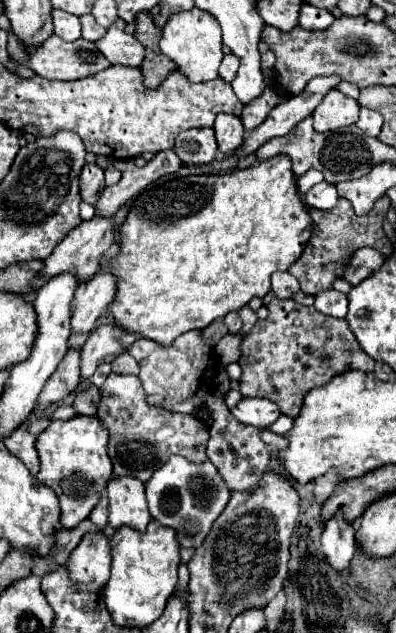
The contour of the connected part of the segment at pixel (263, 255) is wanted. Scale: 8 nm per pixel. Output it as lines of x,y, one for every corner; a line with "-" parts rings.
280,153
268,161
262,161
256,167
248,169
238,169
226,175
188,175
182,179
172,179
162,185
156,185
144,193
140,193
126,217
126,221
120,227
120,253
116,259
110,259
110,267
118,277
118,291
116,299
108,307
110,315
116,319
116,325
122,329
128,329
132,333
144,335
152,341
158,341
160,345
172,345
172,341
192,329
206,329
212,321
224,317
230,311
240,311
252,297
264,297
270,291
270,277
276,271
288,271
290,265
294,265
304,251
304,245
312,237
314,225
310,217
310,207
304,203
302,195
298,193
298,177
292,171
292,161
288,155

